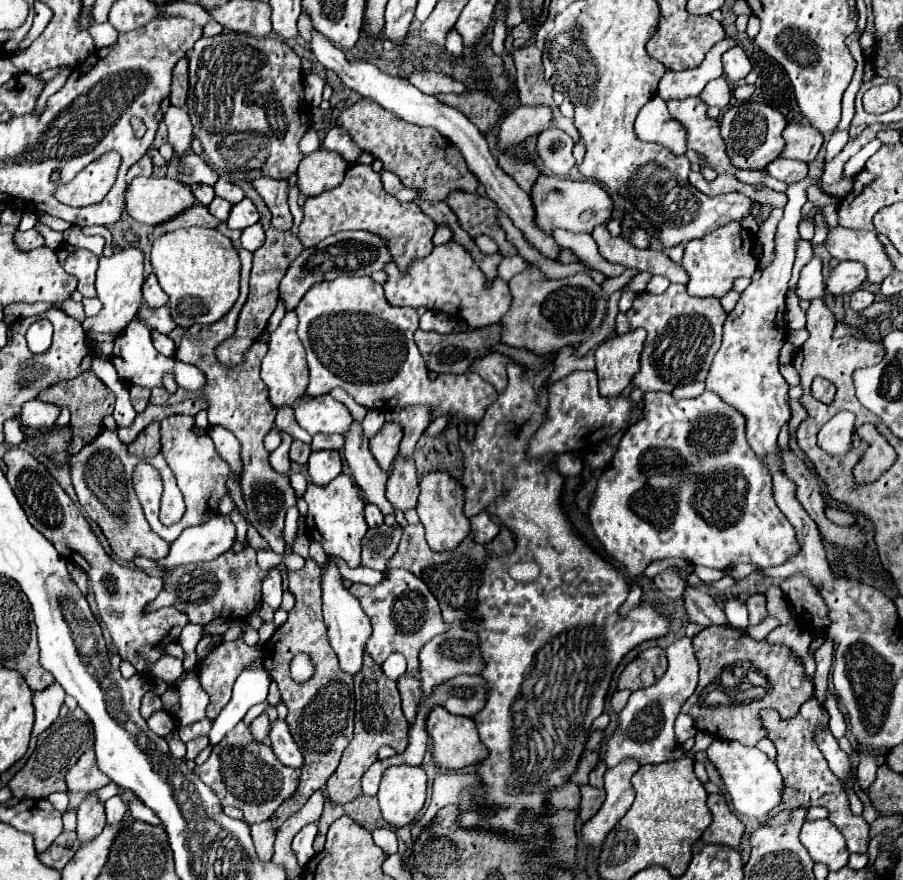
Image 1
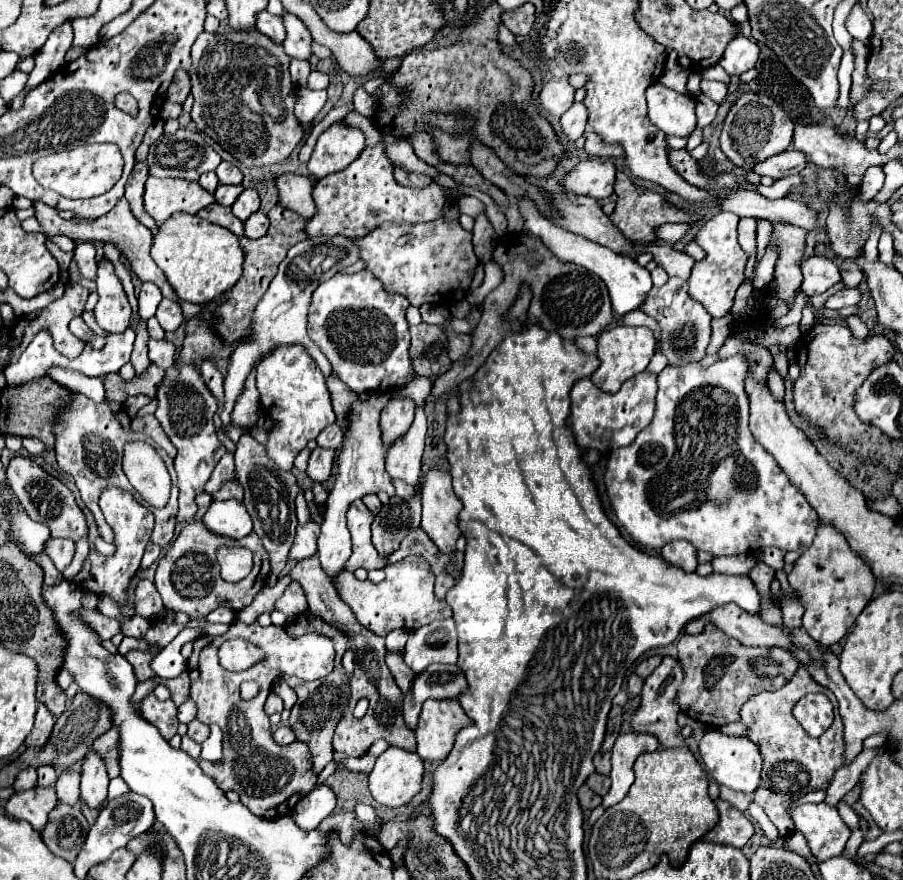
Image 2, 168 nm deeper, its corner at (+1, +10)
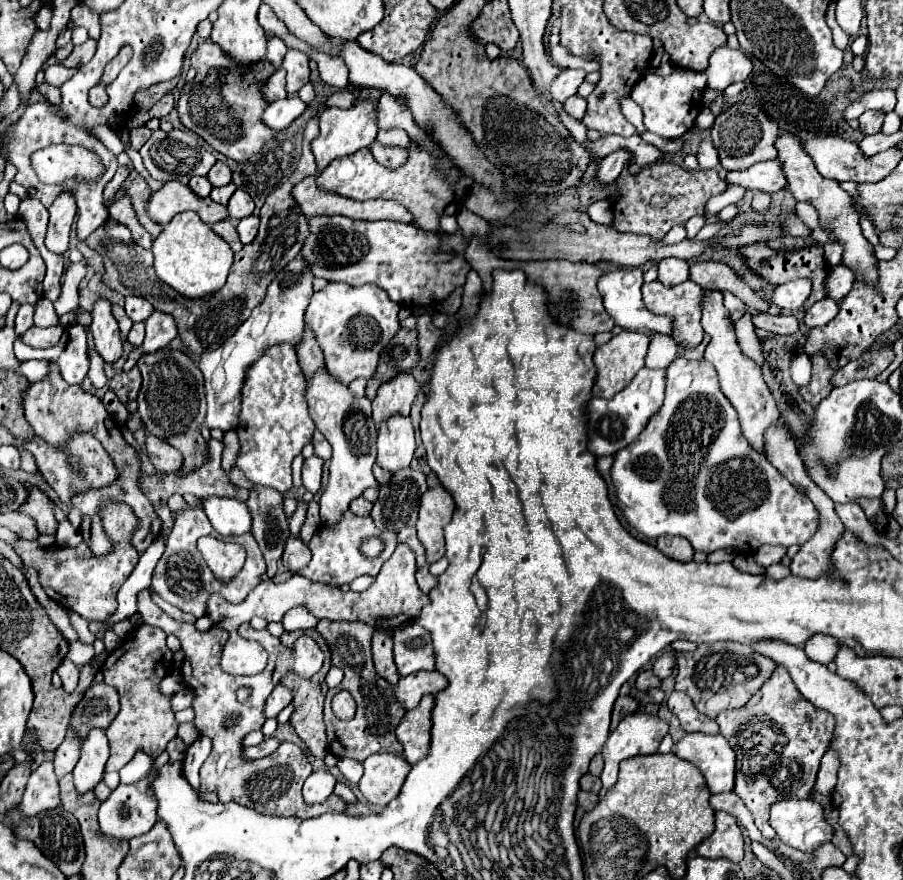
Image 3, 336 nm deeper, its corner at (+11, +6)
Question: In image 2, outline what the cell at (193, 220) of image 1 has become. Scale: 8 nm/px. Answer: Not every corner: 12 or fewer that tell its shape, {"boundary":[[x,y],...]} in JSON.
{"boundary":[[219,204],[205,206],[199,218],[243,236],[243,222],[231,208]]}

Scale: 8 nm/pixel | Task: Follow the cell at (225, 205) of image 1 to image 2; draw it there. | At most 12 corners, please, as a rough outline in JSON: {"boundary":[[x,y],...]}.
{"boundary":[[219,184],[215,202],[221,206],[233,206],[243,186]]}

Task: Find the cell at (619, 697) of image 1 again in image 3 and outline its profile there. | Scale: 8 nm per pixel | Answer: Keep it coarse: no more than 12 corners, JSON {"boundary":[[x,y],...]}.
{"boundary":[[653,670],[637,676],[635,686],[643,692],[659,688],[661,678]]}

